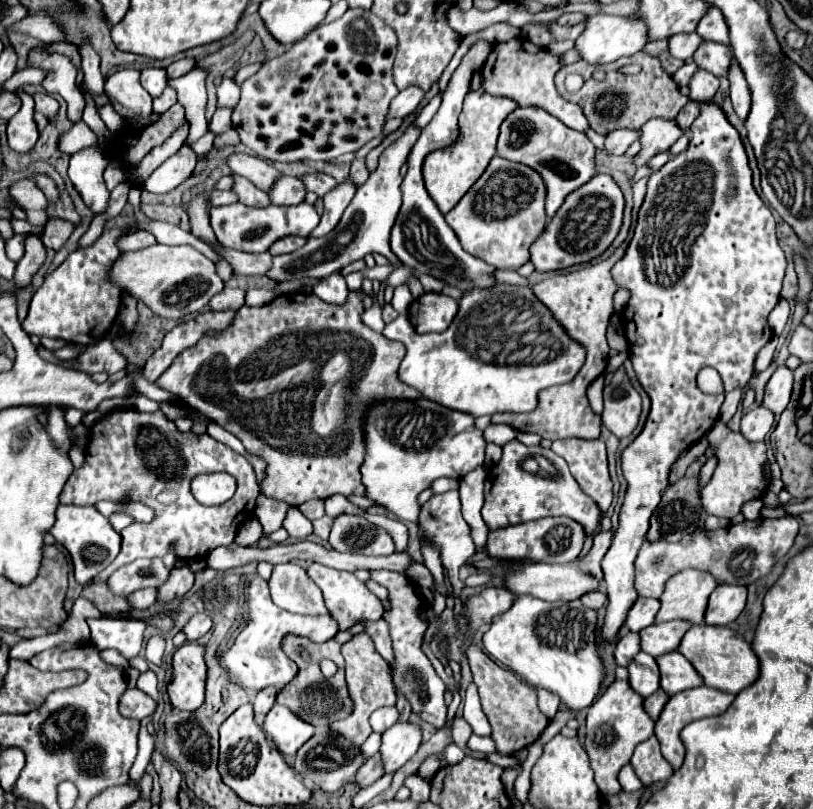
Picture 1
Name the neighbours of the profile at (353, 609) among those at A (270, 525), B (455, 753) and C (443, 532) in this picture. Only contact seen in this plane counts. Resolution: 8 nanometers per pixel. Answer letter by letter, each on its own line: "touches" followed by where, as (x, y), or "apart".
A: apart
B: apart
C: apart

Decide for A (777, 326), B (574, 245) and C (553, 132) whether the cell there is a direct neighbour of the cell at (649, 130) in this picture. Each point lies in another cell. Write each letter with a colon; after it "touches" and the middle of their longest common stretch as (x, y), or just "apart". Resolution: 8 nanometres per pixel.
A: apart
B: apart
C: apart

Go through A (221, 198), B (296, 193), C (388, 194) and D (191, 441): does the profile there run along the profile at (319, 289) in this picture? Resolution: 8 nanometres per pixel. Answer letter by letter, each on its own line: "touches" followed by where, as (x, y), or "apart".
A: apart
B: apart
C: touches (328, 275)
D: apart

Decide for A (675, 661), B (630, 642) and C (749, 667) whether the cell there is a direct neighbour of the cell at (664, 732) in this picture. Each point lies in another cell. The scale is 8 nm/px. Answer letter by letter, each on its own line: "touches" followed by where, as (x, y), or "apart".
A: touches (686, 689)
B: apart
C: touches (718, 689)

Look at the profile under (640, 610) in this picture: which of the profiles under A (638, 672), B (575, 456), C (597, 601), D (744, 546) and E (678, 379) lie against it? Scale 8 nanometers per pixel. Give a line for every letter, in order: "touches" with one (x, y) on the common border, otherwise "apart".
A: apart
B: apart
C: apart
D: touches (648, 597)
E: touches (627, 611)

